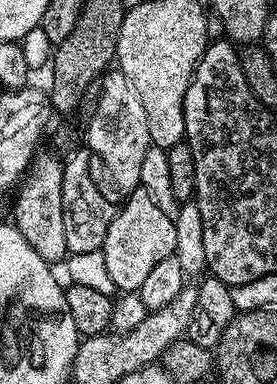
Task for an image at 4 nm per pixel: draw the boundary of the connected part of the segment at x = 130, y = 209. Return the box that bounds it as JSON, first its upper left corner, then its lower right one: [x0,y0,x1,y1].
[103,189,176,291]

